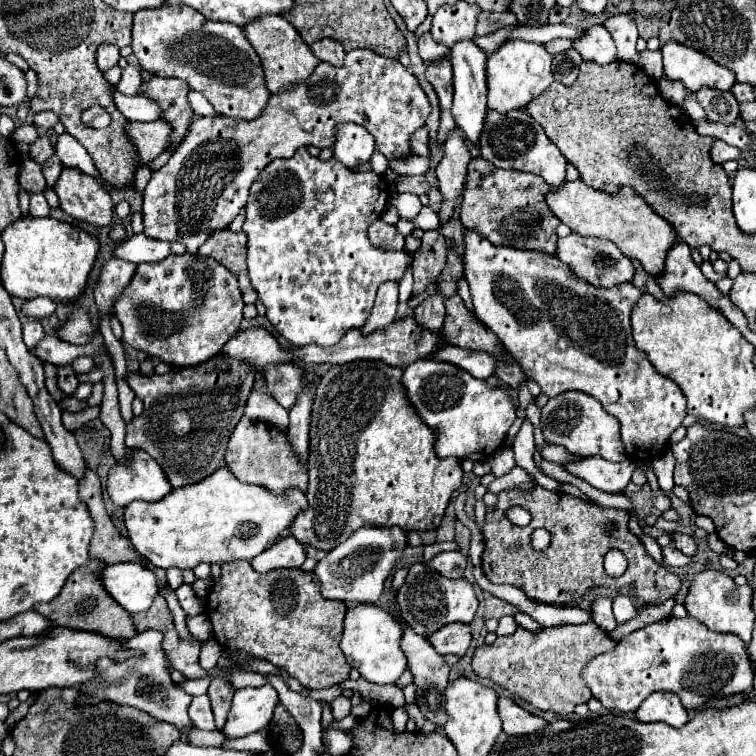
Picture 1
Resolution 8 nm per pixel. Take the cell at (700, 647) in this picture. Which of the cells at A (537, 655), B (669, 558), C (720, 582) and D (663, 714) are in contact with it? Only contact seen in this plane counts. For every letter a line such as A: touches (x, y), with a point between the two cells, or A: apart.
A: touches (588, 664)
B: apart
C: touches (715, 630)
D: touches (665, 691)

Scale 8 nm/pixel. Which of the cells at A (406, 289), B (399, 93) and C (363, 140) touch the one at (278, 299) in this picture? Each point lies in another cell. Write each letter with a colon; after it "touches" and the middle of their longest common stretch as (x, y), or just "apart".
A: touches (404, 273)
B: touches (265, 166)
C: touches (342, 163)

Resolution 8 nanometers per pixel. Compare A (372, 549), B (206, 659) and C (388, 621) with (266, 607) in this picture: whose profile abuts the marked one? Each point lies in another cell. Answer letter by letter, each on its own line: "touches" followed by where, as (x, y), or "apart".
A: touches (324, 596)
B: touches (218, 641)
C: touches (340, 638)

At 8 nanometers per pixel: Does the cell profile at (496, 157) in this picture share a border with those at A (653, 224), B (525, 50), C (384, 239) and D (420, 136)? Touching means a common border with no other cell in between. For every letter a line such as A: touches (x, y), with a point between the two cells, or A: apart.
A: touches (560, 186)
B: touches (506, 112)
C: apart
D: apart

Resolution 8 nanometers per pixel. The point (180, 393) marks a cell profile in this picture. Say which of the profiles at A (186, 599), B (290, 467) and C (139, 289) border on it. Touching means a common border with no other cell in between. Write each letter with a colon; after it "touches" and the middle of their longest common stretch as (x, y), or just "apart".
A: apart
B: touches (229, 439)
C: touches (197, 364)

